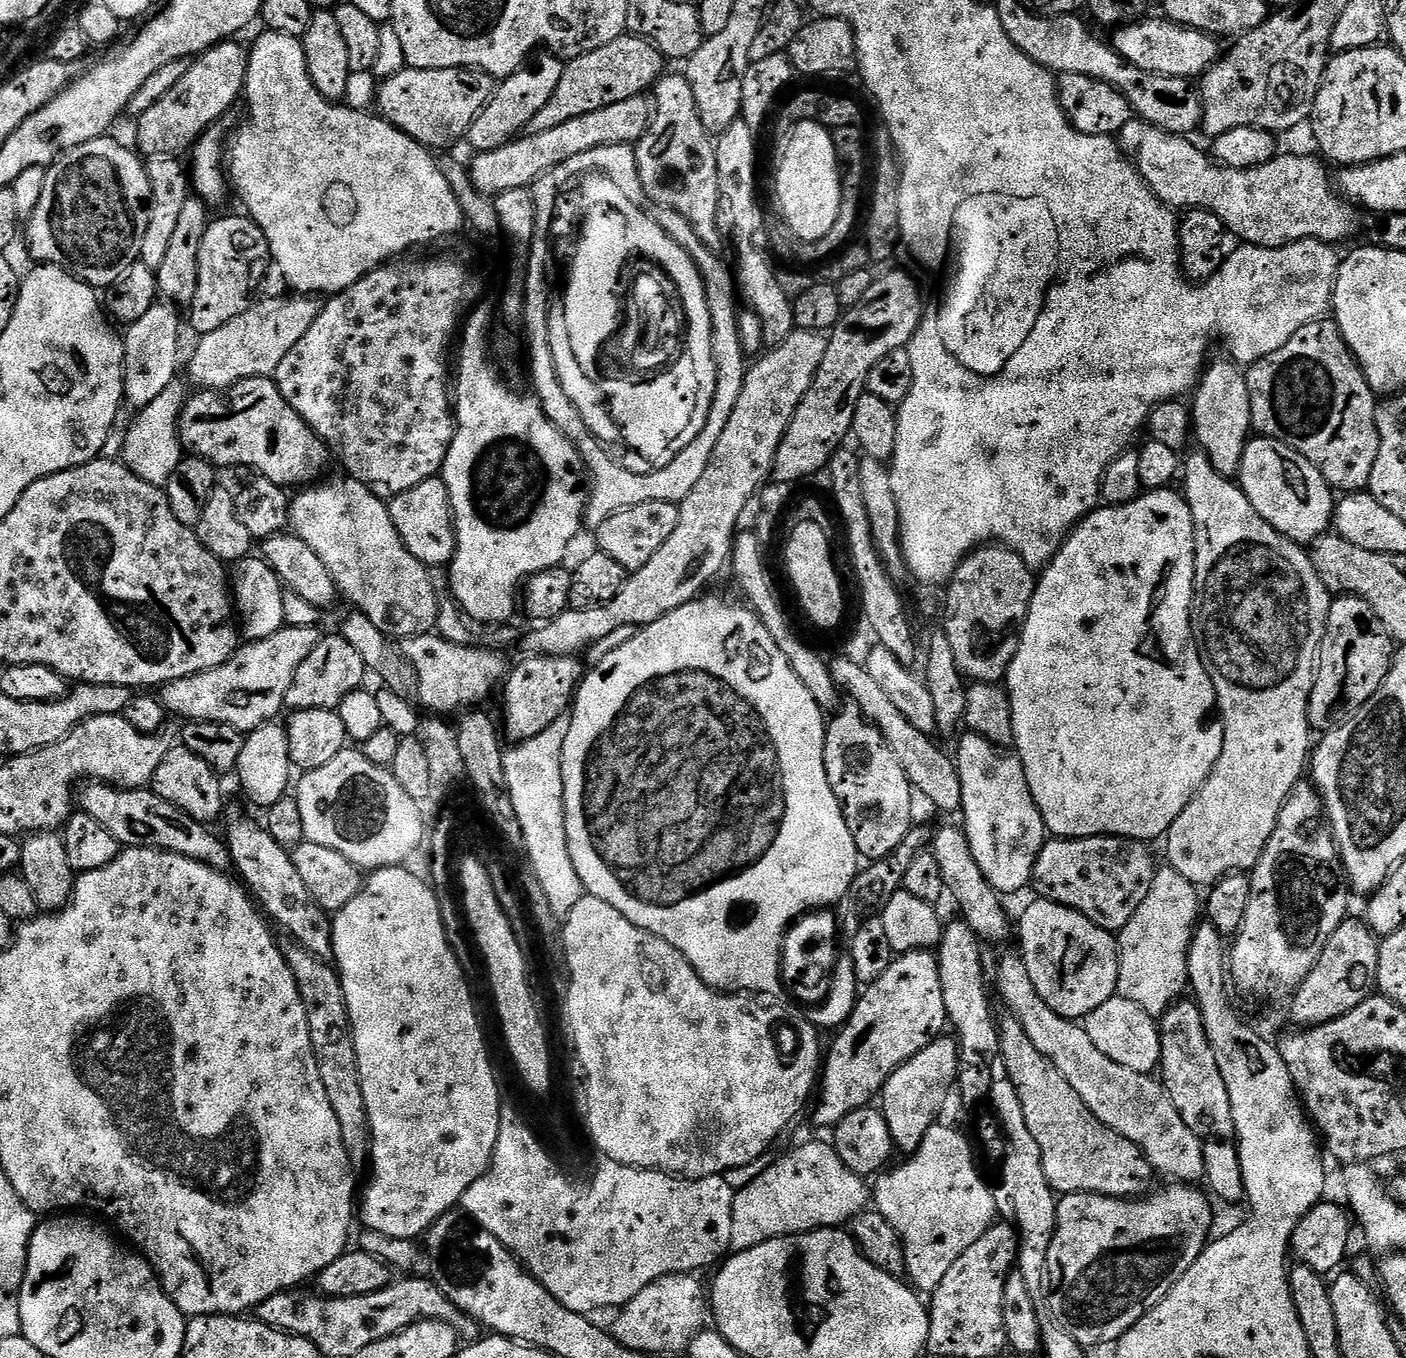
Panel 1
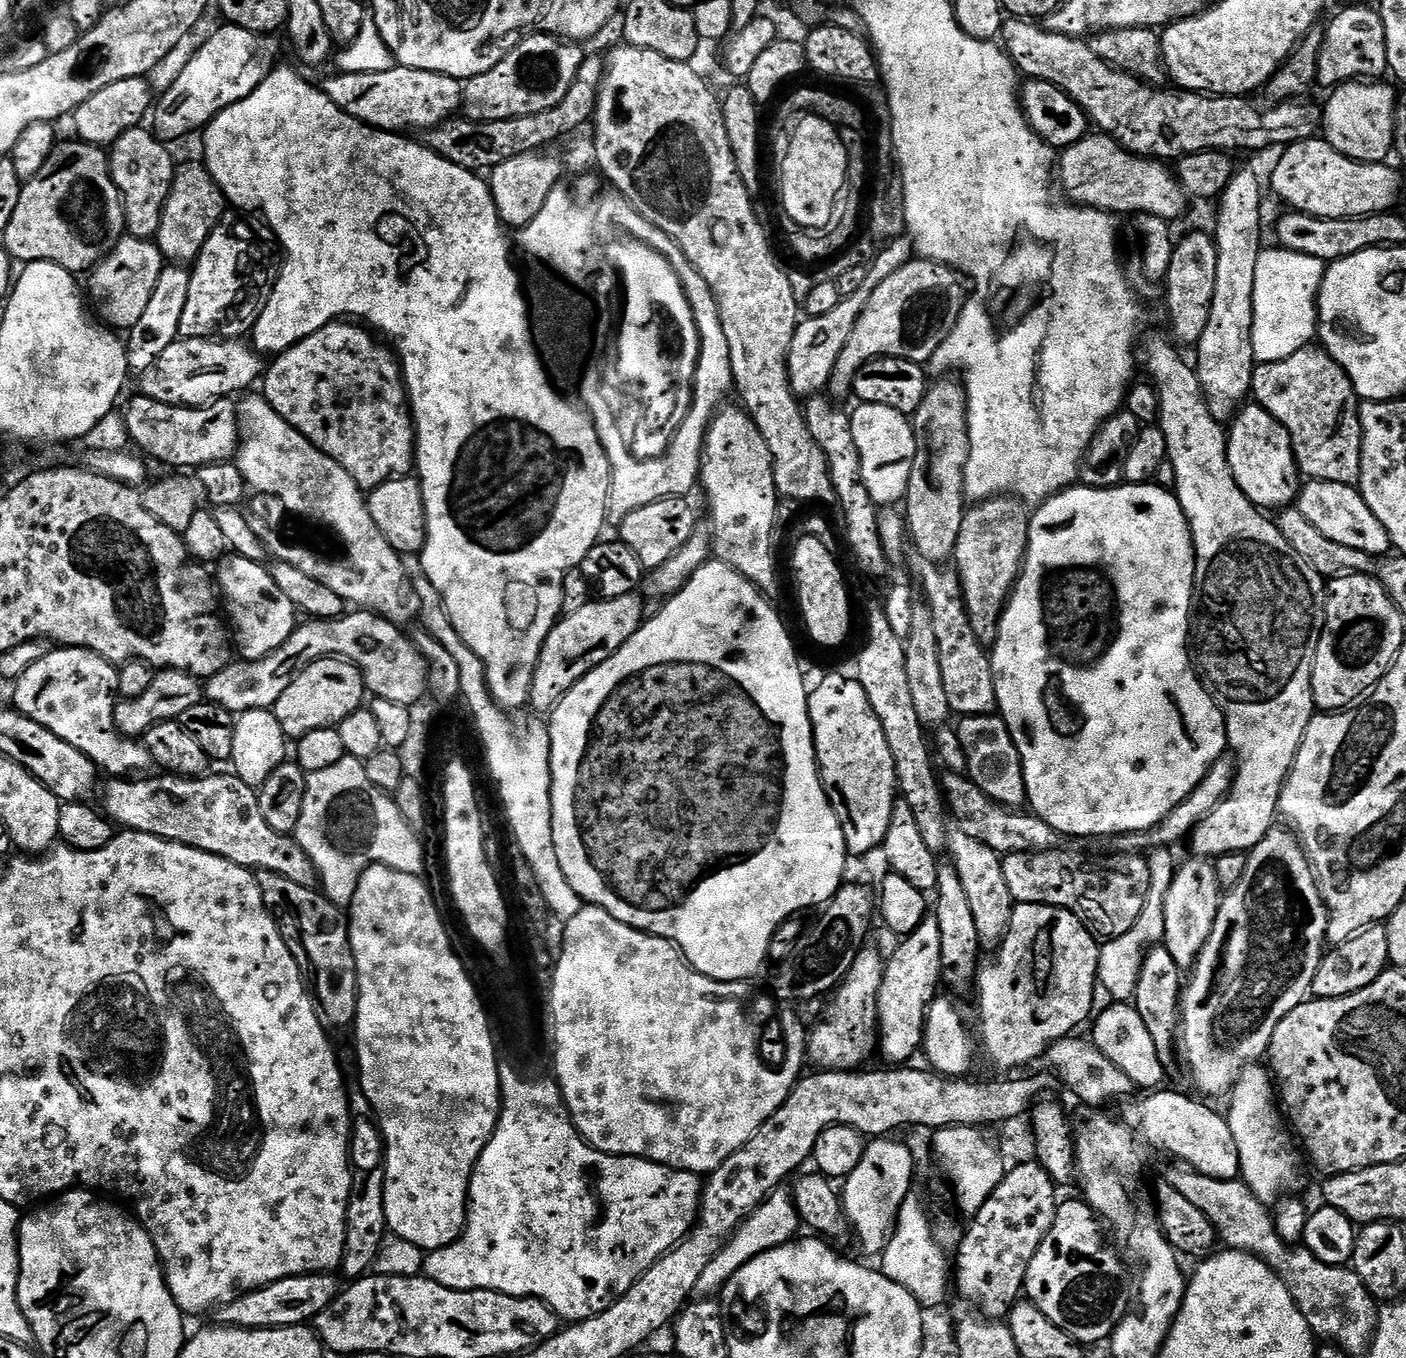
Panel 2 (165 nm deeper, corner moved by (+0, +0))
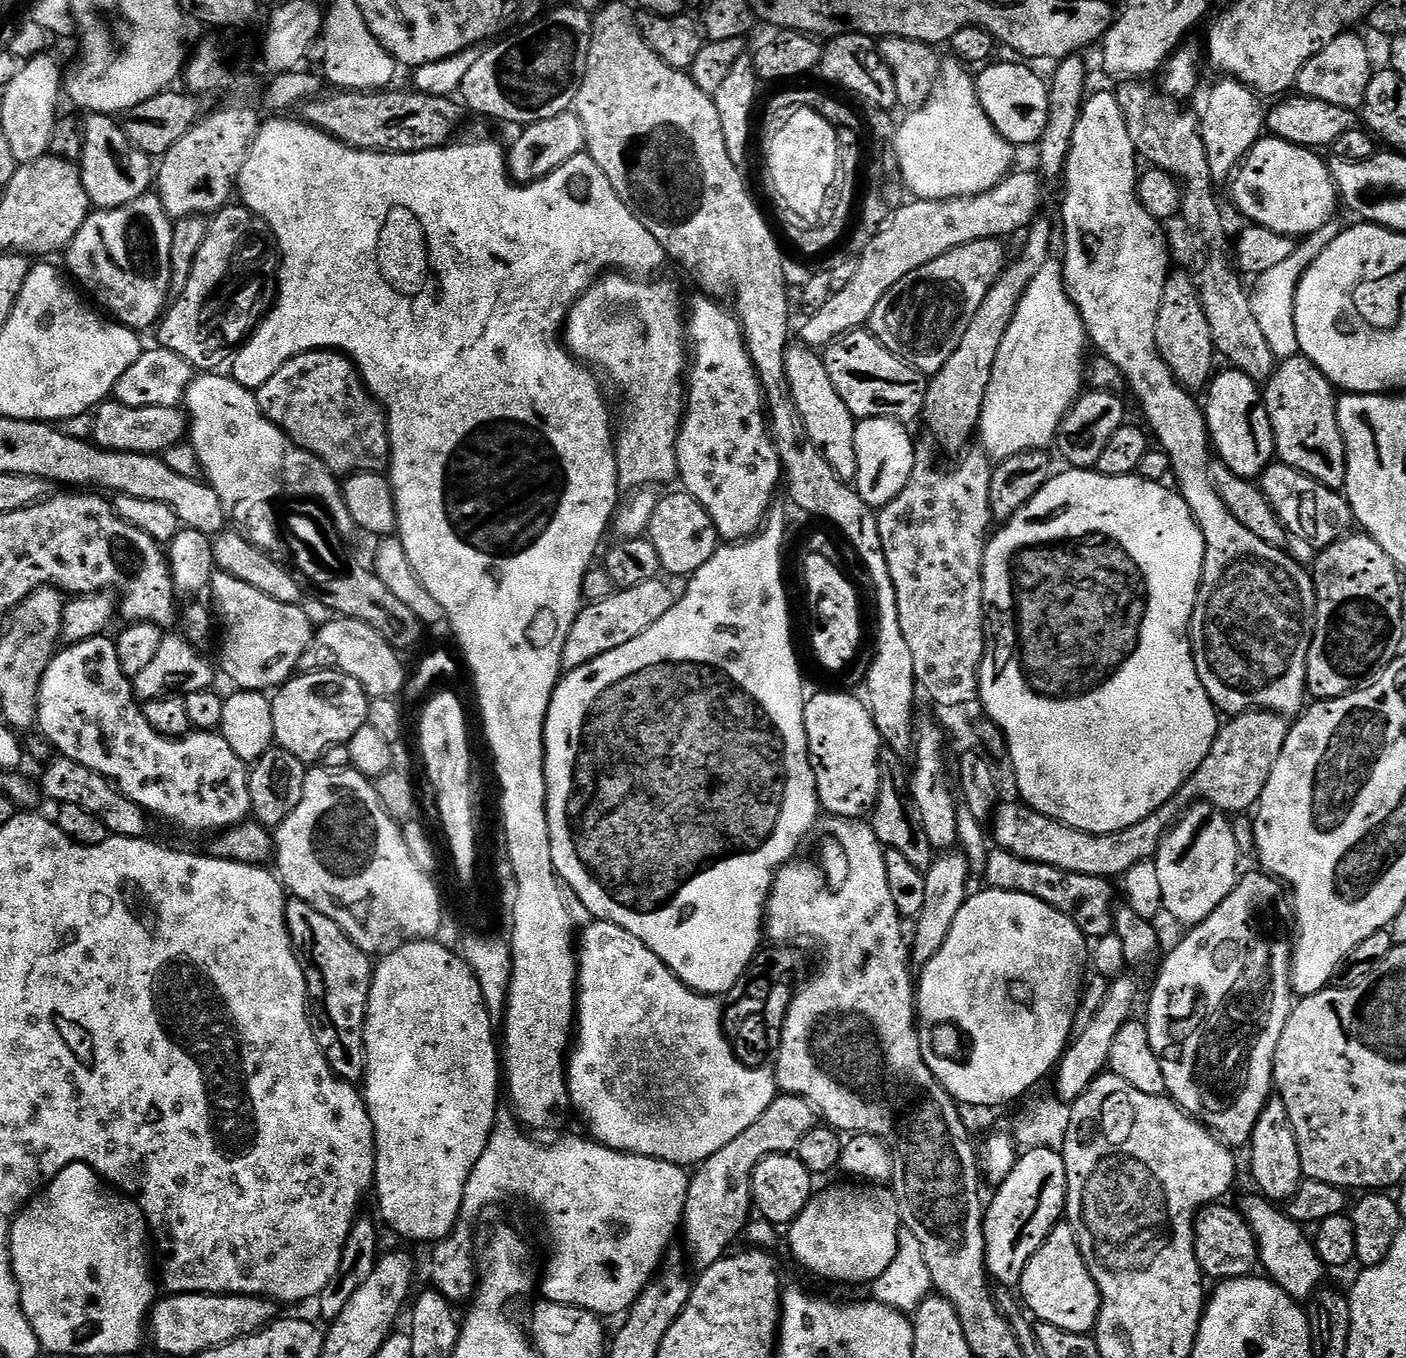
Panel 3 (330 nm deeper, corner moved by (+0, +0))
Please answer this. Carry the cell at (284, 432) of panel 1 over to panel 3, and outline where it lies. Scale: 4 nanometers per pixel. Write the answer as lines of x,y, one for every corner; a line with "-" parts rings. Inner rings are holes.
115,398
95,409
96,421
92,424
91,439
108,452
133,452
143,456
163,454
167,448
181,443
189,431
187,415
179,407
122,406

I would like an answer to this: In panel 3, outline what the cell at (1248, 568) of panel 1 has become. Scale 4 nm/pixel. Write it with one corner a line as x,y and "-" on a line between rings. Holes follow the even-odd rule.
1115,91
1096,92
1093,96
1091,93
1084,101
1084,109
1080,111
1078,126
1074,126
1074,138
1072,139
1072,145
1068,151
1068,160
1064,164
1062,173
1062,181
1064,180
1064,205
1060,208
1060,220
1064,223
1064,260
1062,259
1064,288
1068,291
1068,297
1074,302
1076,309
1080,311
1084,328
1088,331
1091,347
1099,355
1110,358
1110,362
1114,362
1114,366
1118,366
1118,370
1122,370
1127,387
1130,392
1132,388
1137,402
1140,403
1141,410
1144,411
1145,418
1148,419
1149,425
1147,424
1147,427
1150,429
1155,443
1157,440
1164,447
1164,452
1168,455
1169,462
1172,463
1172,472
1176,475
1177,482
1180,483
1178,485
1180,496
1190,506
1192,517
1196,519
1196,525
1202,530
1204,569
1200,579
1200,590
1196,593
1196,605
1192,611
1190,639
1192,642
1192,657
1196,663
1198,678
1202,682
1206,694
1221,713
1239,714
1241,712
1263,710
1266,712
1279,712
1281,716
1288,718
1291,717
1291,712
1297,711
1296,713
1299,713
1306,704
1308,655
1310,654
1310,646
1314,638
1314,630
1316,629
1316,591
1312,585
1312,577
1307,567
1303,568
1294,557
1287,556
1289,553
1285,549
1270,546
1266,542
1262,542
1262,538
1250,534
1250,530
1246,530
1246,526
1242,526
1242,522
1238,522
1238,518
1234,518
1234,514
1230,514
1230,510
1226,508
1226,502
1222,502
1222,498
1218,498
1218,494
1214,490
1212,479
1208,473
1210,437
1208,435
1208,420
1204,416
1204,408
1201,401
1200,404
1196,401
1197,397
1193,393
1176,381
1170,366
1166,366
1166,362
1158,354
1158,346
1156,345
1158,310
1162,306
1162,290
1166,290
1168,274
1173,264
1172,256
1168,253
1168,236
1164,233
1165,225
1149,214
1146,206
1142,206
1140,196
1136,193
1136,185
1138,183
1136,160
1138,161
1138,153
1134,142
1130,138
1130,130
1126,126
1126,118
1122,114
1122,106
1118,106
1116,101

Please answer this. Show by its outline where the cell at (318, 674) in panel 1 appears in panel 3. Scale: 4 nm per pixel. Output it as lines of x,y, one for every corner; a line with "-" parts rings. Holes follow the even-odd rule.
317,670
293,675
271,697
275,743
290,750
305,766
323,761
326,750
347,744
368,723
369,695
345,672

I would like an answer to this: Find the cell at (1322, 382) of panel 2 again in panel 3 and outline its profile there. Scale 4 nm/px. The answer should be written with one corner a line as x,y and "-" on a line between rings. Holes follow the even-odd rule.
1297,354
1289,360
1279,361
1272,377
1263,385
1262,395
1266,414
1270,418
1270,426
1274,430
1274,442
1276,443
1276,456
1279,463
1298,470
1302,475
1317,480
1327,488
1343,489
1346,482
1346,446
1342,438
1342,430
1338,426
1338,399
1337,389
1310,362
1307,356

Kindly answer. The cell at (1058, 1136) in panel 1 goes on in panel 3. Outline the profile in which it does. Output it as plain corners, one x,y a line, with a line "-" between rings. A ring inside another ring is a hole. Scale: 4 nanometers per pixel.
1227,1203
1205,1204
1196,1213
1194,1230
1194,1250
1201,1272
1209,1281
1237,1280
1251,1276
1260,1264
1260,1251
1248,1221
1235,1207
1227,1208

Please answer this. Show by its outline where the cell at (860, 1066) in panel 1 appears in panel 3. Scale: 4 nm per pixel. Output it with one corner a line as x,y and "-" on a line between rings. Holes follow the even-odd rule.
948,850
937,855
932,865
924,873
926,882
926,903
922,905
920,915
915,917
916,933
910,936
910,960
913,965
923,966
946,942
946,934
950,934
950,926
954,926
954,918
958,918
958,910
962,910
965,900
970,895
968,889
970,869
964,853
959,850

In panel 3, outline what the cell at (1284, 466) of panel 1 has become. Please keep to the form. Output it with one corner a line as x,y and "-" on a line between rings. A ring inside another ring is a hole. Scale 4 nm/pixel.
1227,371
1221,376
1219,373
1206,389
1208,404
1206,400
1204,416
1208,420
1210,444
1218,459
1230,466
1234,474
1243,480
1255,481
1263,476
1276,456
1274,430
1270,426
1264,397
1257,381
1238,371

